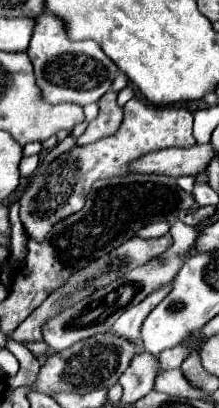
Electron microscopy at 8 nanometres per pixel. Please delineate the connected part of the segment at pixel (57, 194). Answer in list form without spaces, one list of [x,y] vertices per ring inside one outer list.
[[[131,98],[123,106],[123,110],[125,110],[125,118],[121,122],[121,128],[113,136],[107,136],[103,140],[97,140],[85,146],[73,146],[71,150],[57,156],[47,166],[43,164],[45,154],[41,154],[41,164],[37,166],[37,172],[31,176],[29,186],[19,198],[19,206],[21,206],[19,216],[29,238],[43,242],[59,220],[65,220],[67,216],[79,212],[95,180],[127,174],[131,162],[139,160],[141,156],[153,150],[185,148],[195,144],[195,138],[191,134],[193,114],[185,108],[153,106],[139,98]]]

